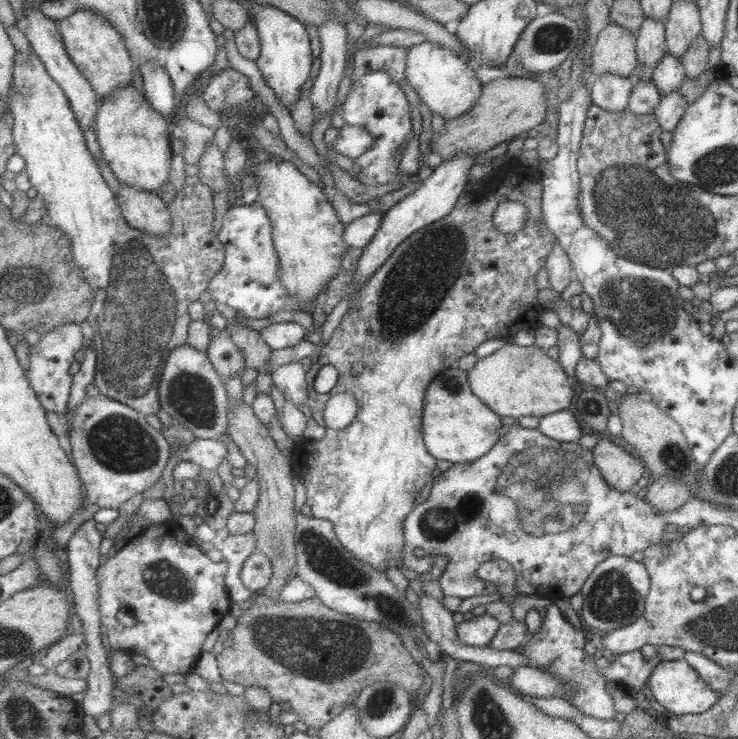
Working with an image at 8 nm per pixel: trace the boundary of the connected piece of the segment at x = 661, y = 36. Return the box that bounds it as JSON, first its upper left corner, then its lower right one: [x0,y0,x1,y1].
[633,17,666,83]

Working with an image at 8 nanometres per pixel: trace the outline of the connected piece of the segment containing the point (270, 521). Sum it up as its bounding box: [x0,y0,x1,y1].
[229,399,299,602]

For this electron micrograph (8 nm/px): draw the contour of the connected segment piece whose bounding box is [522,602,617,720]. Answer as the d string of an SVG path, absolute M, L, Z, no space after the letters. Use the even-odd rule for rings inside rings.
M555 602L547 606L546 616L543 618L542 627L538 632L528 638L528 642L522 650L522 655L526 657L529 664L526 666L542 668L542 670L566 679L572 683L576 689L576 694L568 701L582 711L584 715L592 716L597 719L614 719L617 713L612 694L607 691L606 678L600 674L594 655L590 656L584 650L584 645L588 642L582 631L576 629Z

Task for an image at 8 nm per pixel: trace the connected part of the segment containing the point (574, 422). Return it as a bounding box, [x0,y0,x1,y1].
[536,410,583,444]

